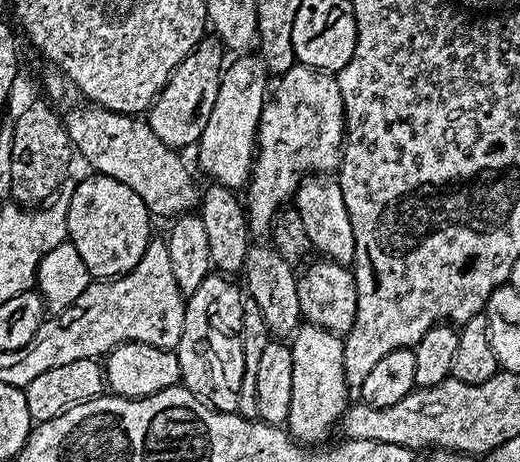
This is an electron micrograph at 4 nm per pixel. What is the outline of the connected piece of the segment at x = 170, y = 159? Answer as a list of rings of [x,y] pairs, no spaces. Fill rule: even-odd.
[[[82,103],[64,111],[62,121],[68,132],[70,141],[79,157],[83,157],[93,168],[96,174],[109,176],[127,185],[129,189],[138,194],[139,199],[150,211],[152,216],[167,217],[174,219],[178,215],[192,212],[200,204],[201,191],[198,187],[184,161],[180,152],[163,144],[163,141],[155,135],[146,120],[138,116],[123,115],[117,111],[109,111],[97,104]]]

